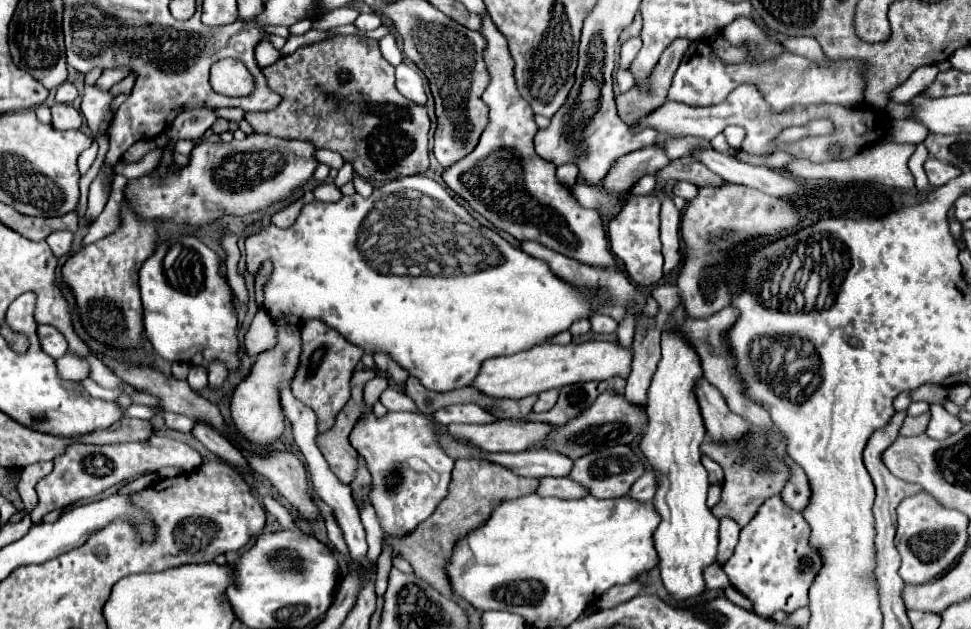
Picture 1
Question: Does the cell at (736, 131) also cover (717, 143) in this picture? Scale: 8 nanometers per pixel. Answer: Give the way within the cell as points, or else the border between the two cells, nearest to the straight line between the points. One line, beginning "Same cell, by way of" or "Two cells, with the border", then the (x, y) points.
Two cells, with the border (722, 133), (726, 137), (726, 140), (728, 141), (728, 144), (730, 146), (741, 149)

